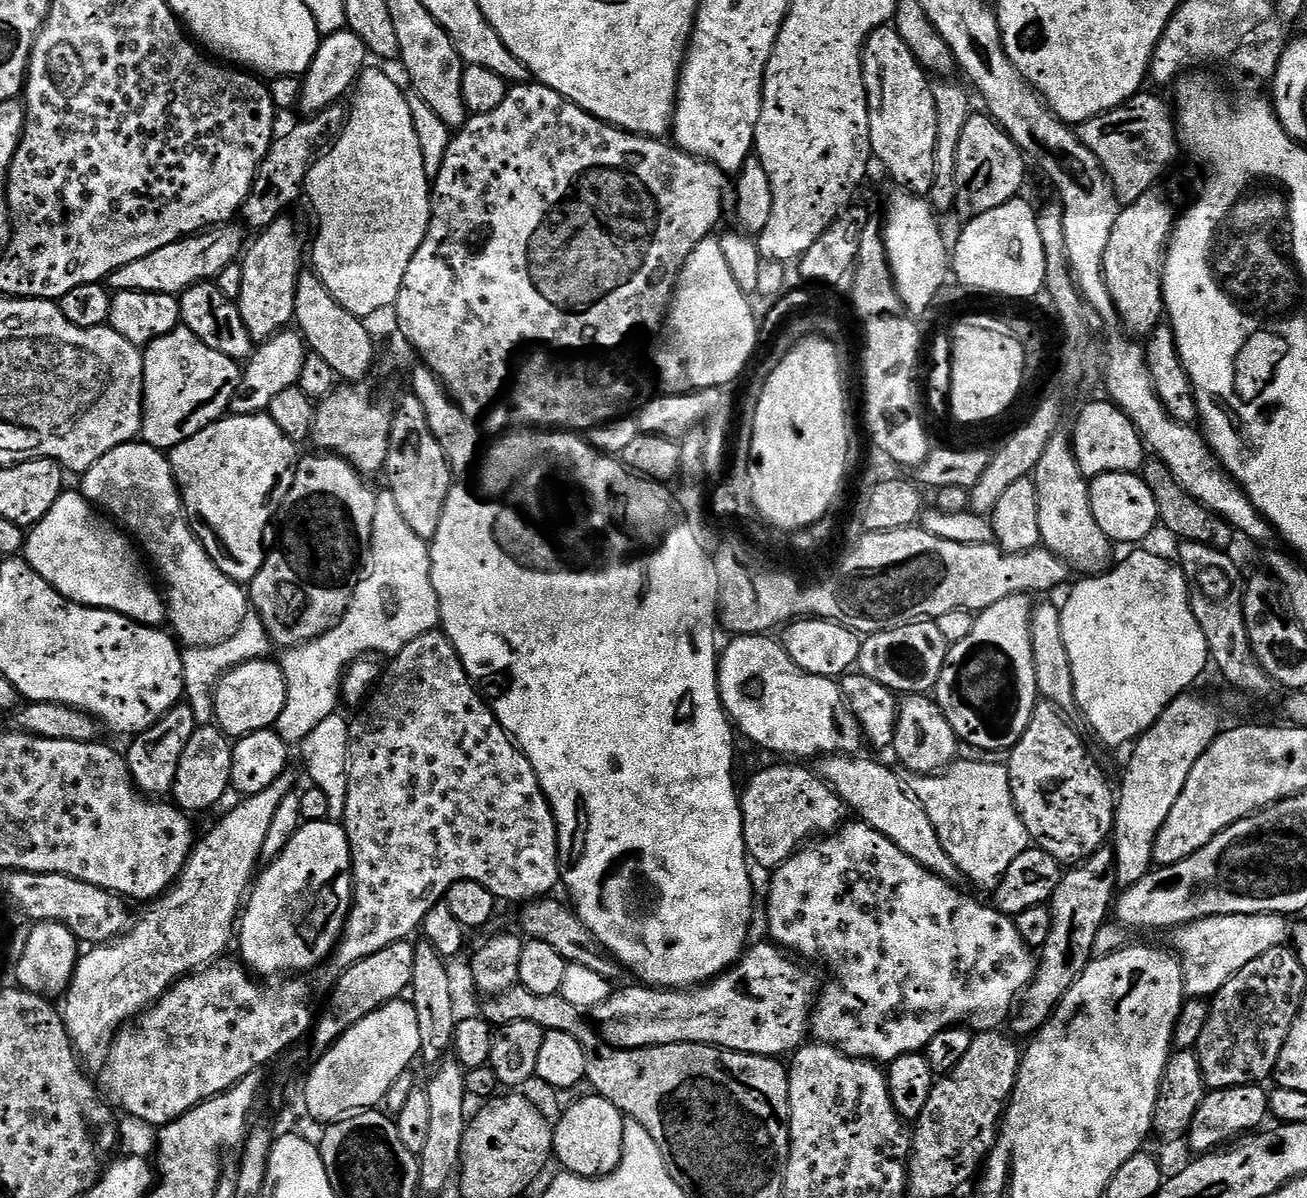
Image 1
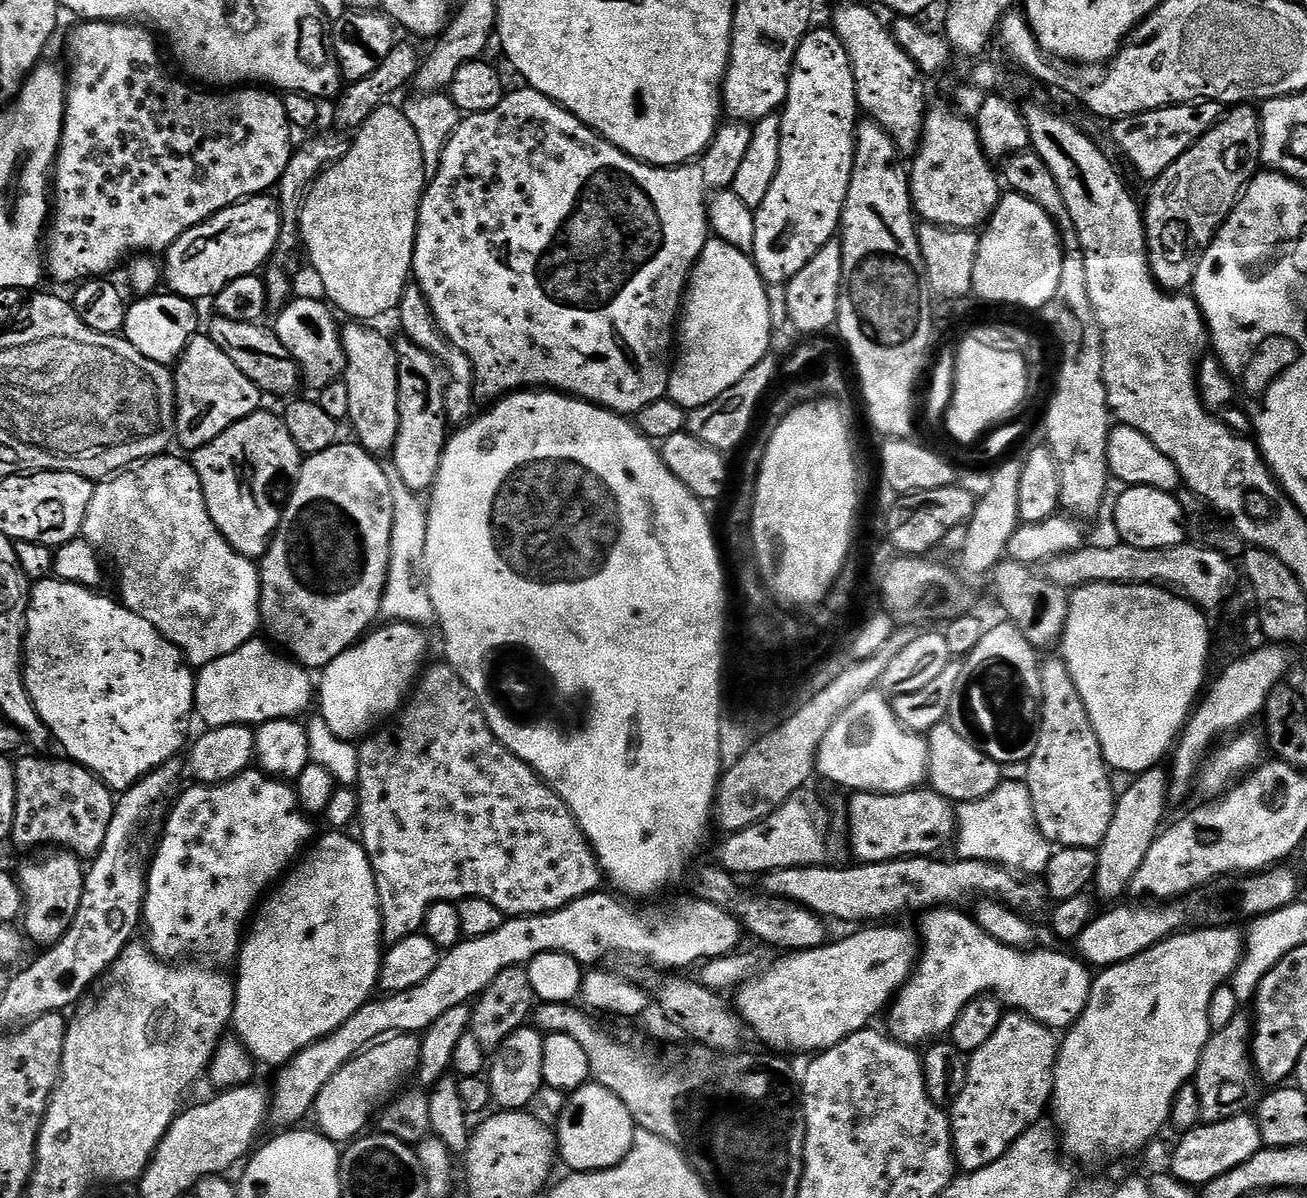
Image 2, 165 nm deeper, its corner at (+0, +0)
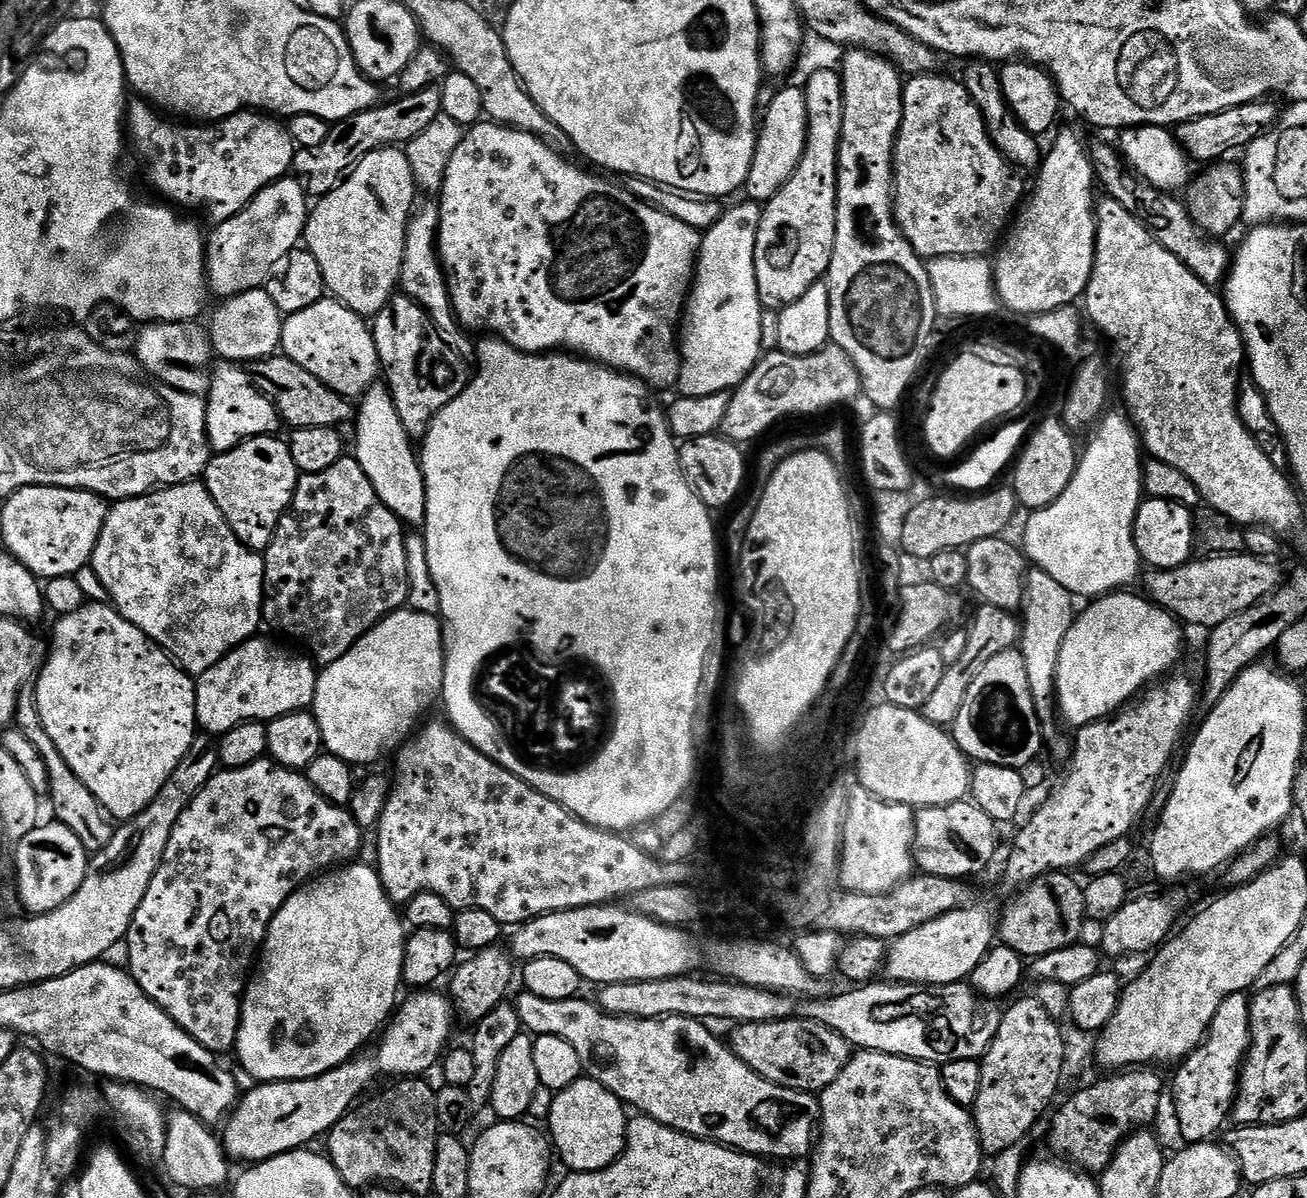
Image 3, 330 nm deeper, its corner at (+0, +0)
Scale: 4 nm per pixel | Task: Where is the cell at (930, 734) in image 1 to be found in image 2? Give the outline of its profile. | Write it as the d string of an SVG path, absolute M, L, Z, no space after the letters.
M951 722L934 726L926 733L928 742L928 774L927 783L931 791L945 796L949 802L963 802L984 799L993 794L1002 781L1002 765L994 762L978 746L966 742L958 730L954 730Z

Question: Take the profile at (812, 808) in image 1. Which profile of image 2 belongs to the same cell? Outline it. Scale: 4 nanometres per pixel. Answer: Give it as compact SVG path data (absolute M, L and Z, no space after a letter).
M913 790L910 792L856 792L853 795L853 800L848 804L848 824L846 820L846 828L850 833L850 852L857 856L855 858L861 865L886 863L891 860L902 860L905 857L931 857L933 854L940 854L948 843L953 843L954 837L957 835L957 809L946 799L945 796L940 796L937 792L931 790Z

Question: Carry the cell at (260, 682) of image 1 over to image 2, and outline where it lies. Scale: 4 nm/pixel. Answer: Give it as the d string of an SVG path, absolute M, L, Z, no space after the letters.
M250 639L238 646L238 650L203 665L195 673L194 712L197 717L200 715L204 726L259 726L271 720L300 718L309 711L308 703L314 700L314 680L308 677L311 676L309 669L281 654L271 643L261 640Z

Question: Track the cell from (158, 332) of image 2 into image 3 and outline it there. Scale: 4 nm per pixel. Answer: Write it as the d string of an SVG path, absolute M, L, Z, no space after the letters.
M148 322L139 329L136 337L134 355L140 364L154 379L160 380L179 392L189 392L191 396L203 397L212 384L214 353L212 342L207 331L199 328L196 322Z

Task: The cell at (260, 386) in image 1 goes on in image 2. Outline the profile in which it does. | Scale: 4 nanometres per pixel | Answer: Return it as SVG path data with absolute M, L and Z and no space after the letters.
M293 298L275 313L274 323L276 337L296 359L303 383L308 383L313 390L324 388L344 375L344 347L340 341L342 328L339 323L336 325L333 309L320 300Z

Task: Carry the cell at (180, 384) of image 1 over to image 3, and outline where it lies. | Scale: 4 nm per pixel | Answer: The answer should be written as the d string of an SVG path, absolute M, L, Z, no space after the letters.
M220 362L213 367L212 384L206 393L206 430L213 453L229 452L243 440L255 436L270 436L282 428L280 413L271 400L256 387L251 375L239 363Z

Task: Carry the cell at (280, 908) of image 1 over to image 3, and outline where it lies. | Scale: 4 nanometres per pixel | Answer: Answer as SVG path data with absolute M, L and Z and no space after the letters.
M349 863L339 870L329 871L327 874L305 884L280 907L278 914L274 914L274 918L270 922L263 949L258 957L258 971L251 977L240 1005L240 1029L236 1035L234 1049L235 1055L240 1055L241 1066L253 1076L253 1081L313 1080L316 1076L333 1072L335 1068L343 1068L357 1053L364 1050L359 1050L359 1048L364 1048L368 1043L370 1043L369 1045L373 1043L374 1037L389 1023L390 1017L397 1011L398 999L396 1000L396 995L399 994L400 988L402 989L404 979L406 924L397 905L393 904L392 899L386 894L386 890L380 881L379 871L375 867L369 866L367 868L366 865L360 863Z

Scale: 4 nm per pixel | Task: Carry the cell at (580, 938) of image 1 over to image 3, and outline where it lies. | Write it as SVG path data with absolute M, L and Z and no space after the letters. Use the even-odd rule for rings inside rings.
M784 1018L781 1020L767 1020L767 1022L739 1023L734 1029L730 1044L736 1056L742 1058L756 1073L775 1084L787 1088L799 1088L801 1092L813 1094L824 1090L826 1086L836 1080L838 1074L844 1071L845 1065L852 1059L852 1044L846 1034L829 1027L816 1020L800 1018ZM816 1044L816 1060L812 1070L812 1080L807 1080L810 1052ZM797 1056L797 1062L793 1062ZM820 1058L820 1070L818 1070Z

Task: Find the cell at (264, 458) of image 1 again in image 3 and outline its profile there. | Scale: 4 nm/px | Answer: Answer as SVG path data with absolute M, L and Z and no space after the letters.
M279 435L255 436L252 440L243 440L239 446L232 448L229 452L221 452L213 455L209 459L208 465L202 473L202 483L208 488L208 493L214 498L218 510L226 518L230 530L254 552L261 554L267 552L272 545L272 539L276 533L276 527L280 524L280 519L292 506L292 499L296 493L296 484L302 475L296 467L292 457L292 449L287 443L280 441Z

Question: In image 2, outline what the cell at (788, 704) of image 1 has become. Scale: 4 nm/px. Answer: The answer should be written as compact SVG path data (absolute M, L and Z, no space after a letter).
M871 690L852 702L830 726L817 750L815 771L830 783L856 792L910 792L925 783L928 742L923 735L902 727L889 697Z

